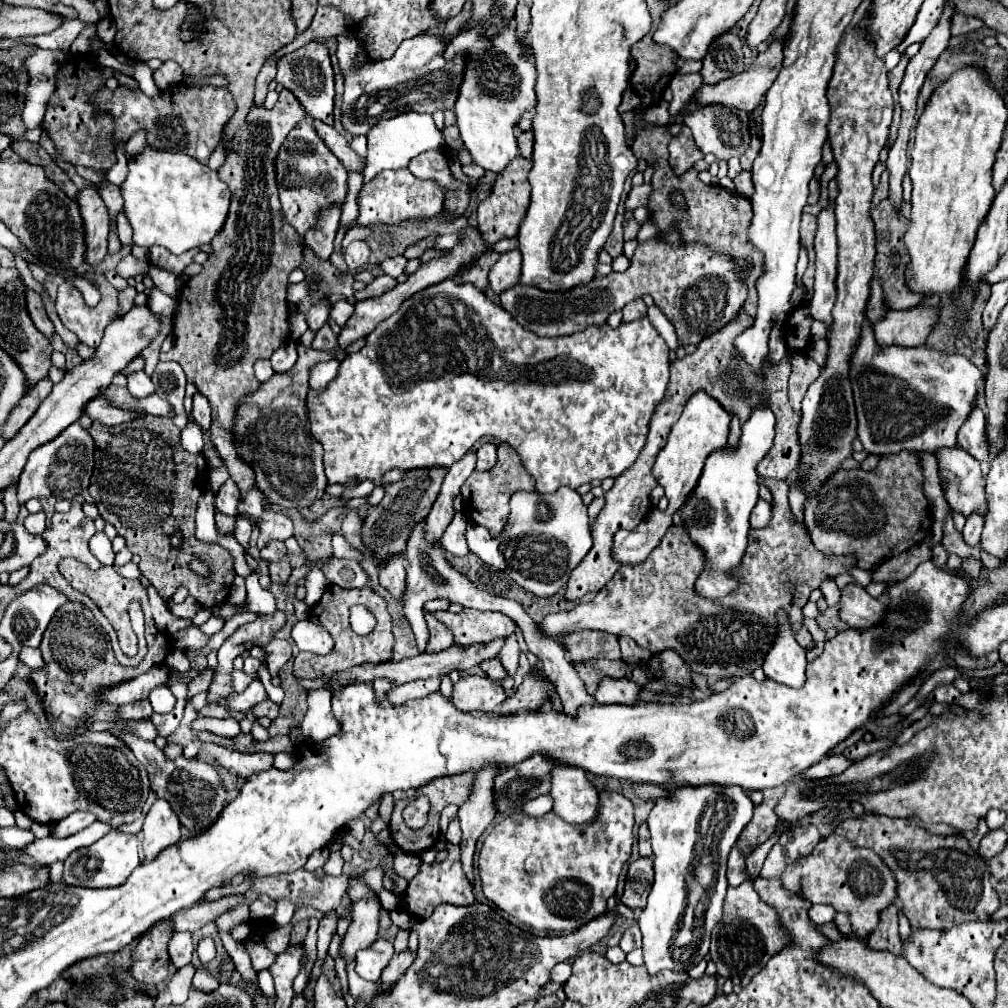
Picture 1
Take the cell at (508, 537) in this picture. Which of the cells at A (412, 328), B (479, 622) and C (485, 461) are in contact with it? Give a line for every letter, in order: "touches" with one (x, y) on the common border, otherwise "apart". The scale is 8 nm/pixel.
A: touches (556, 490)
B: apart
C: apart

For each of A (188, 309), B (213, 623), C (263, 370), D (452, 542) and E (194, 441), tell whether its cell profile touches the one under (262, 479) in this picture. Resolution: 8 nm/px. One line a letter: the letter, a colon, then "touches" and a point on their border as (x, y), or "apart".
A: touches (233, 437)
B: apart
C: touches (268, 378)
D: apart
E: apart

